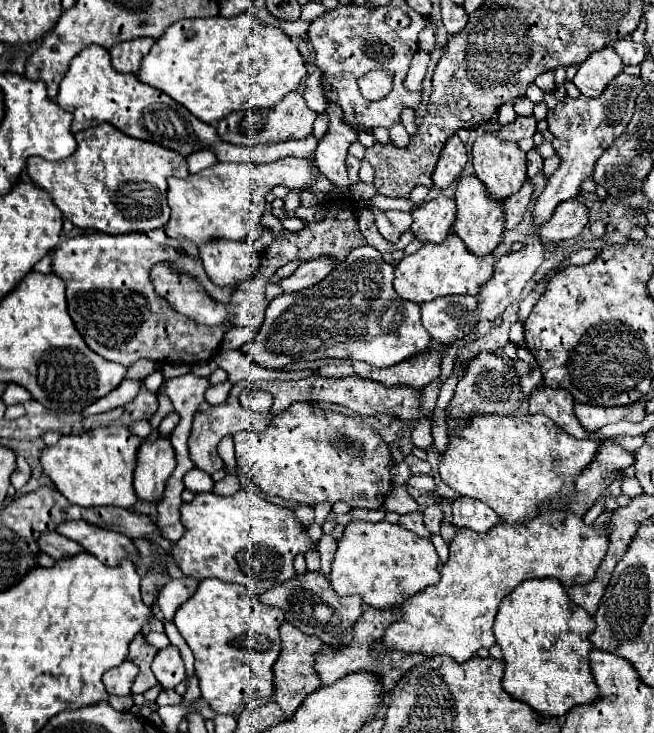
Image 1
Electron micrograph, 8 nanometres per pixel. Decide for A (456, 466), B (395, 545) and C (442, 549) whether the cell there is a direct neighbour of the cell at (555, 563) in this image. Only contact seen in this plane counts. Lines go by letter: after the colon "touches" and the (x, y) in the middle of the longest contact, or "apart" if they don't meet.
A: touches (518, 522)
B: touches (423, 589)
C: touches (448, 555)

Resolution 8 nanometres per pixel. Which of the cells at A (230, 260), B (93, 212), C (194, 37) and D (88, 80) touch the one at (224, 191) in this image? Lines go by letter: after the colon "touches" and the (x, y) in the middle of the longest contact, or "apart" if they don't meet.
A: touches (225, 239)
B: touches (166, 195)
C: apart
D: touches (264, 162)

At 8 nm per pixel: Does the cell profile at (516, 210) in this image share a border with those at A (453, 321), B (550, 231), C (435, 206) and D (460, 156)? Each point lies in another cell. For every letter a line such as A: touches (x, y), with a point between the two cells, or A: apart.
A: apart
B: apart
C: apart
D: apart

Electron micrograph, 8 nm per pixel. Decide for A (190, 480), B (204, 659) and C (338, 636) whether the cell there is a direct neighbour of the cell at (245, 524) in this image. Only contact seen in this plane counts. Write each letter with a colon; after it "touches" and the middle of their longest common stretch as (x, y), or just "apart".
A: touches (203, 492)
B: touches (231, 582)
C: touches (276, 584)

